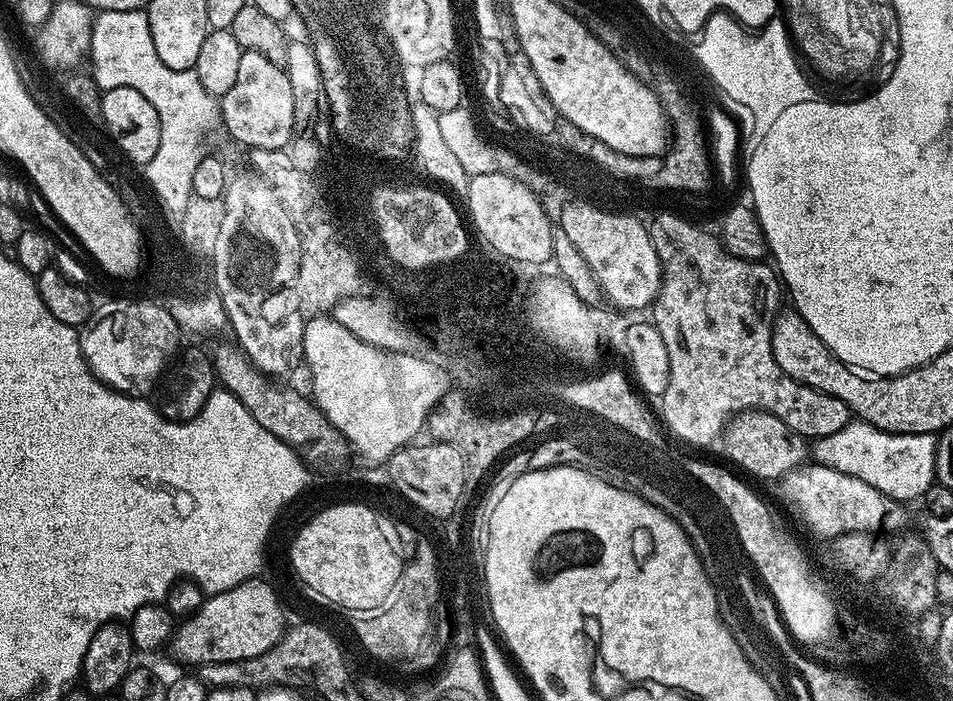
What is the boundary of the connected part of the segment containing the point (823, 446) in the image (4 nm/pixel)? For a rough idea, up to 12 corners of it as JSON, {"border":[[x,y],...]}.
{"border":[[853,419],[815,463],[901,502],[936,478],[936,436]]}

